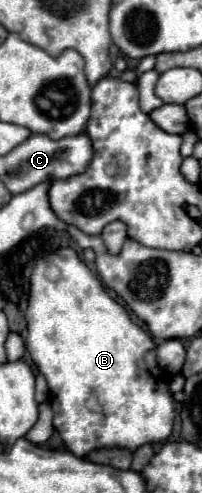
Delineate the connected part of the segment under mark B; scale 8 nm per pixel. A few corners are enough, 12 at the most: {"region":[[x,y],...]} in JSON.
{"region":[[74,249],[36,263],[26,349],[78,457],[164,443],[152,337]]}

